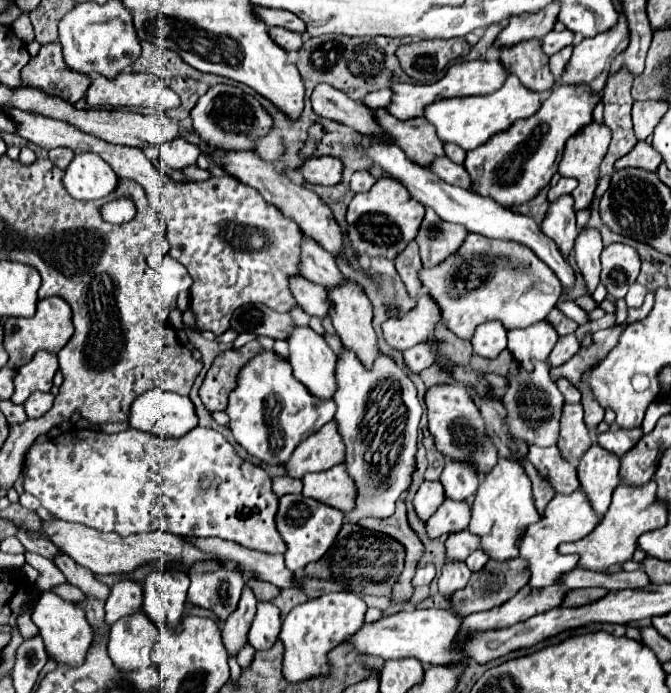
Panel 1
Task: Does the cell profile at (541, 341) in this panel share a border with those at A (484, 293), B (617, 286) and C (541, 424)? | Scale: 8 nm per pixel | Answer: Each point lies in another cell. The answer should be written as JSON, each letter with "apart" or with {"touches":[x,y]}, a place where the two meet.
{"A":{"touches":[527,325]},"B":"apart","C":{"touches":[533,365]}}

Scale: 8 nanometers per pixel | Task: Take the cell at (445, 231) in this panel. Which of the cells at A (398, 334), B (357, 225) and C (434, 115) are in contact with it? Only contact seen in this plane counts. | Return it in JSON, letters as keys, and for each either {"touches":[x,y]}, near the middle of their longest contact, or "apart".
{"A":"apart","B":{"touches":[420,224]},"C":"apart"}

